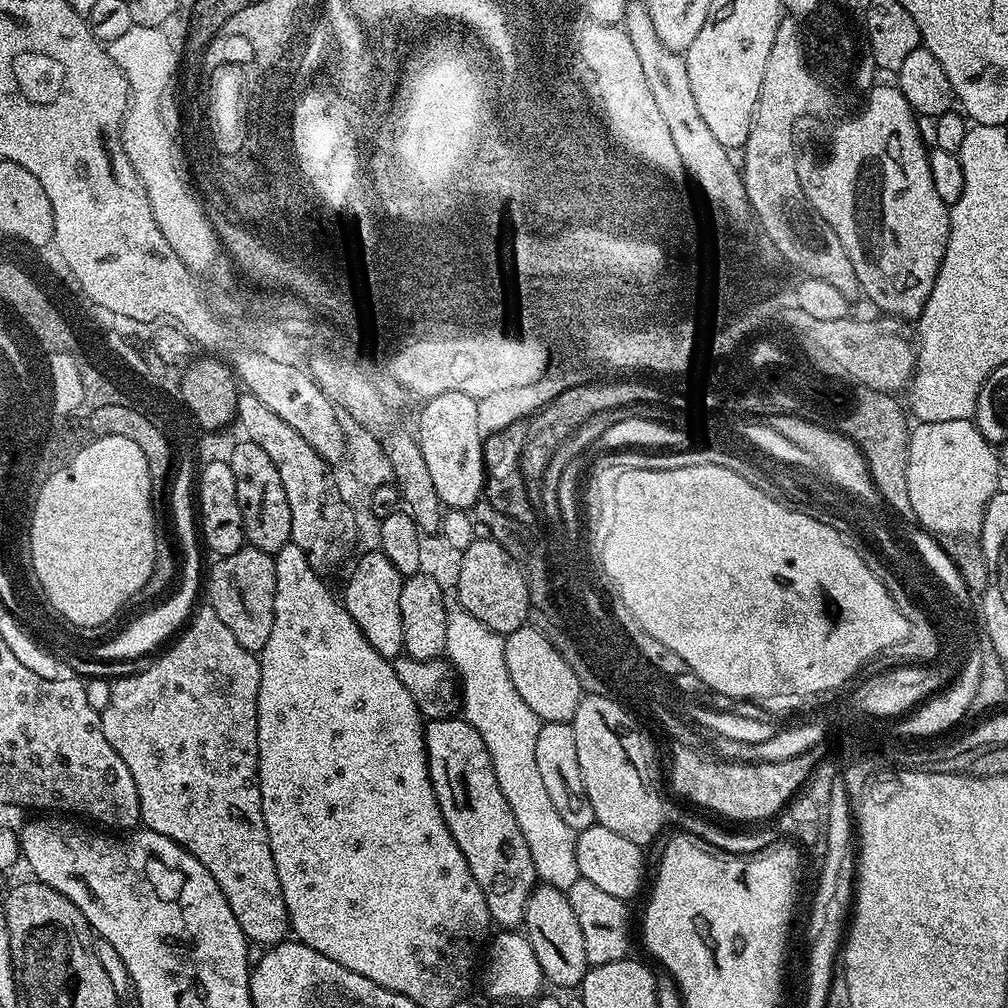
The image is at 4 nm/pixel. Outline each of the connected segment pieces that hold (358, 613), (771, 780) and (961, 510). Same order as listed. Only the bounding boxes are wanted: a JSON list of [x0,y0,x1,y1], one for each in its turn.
[[342,550,405,661],[671,747,818,820],[904,420,998,538]]

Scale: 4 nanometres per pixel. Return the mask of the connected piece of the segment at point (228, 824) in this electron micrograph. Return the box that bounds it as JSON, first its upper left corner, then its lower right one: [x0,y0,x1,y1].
[100,607,290,946]

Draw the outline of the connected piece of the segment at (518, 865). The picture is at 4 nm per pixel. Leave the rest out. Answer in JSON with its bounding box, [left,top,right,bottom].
[424,718,538,930]

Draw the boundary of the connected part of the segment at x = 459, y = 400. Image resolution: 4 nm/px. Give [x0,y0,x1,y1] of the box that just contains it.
[418,393,485,510]

